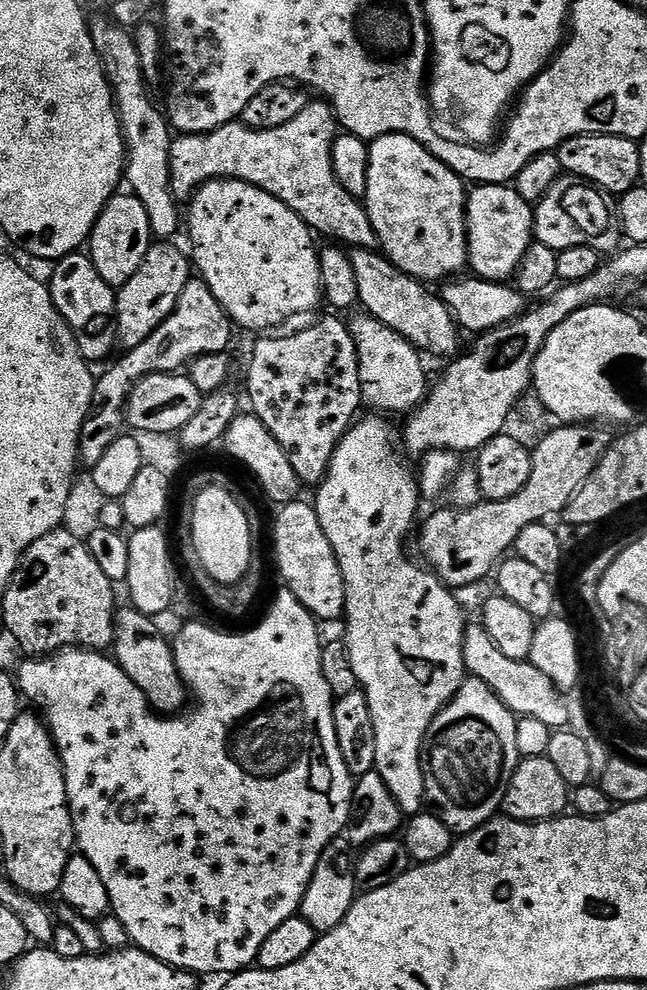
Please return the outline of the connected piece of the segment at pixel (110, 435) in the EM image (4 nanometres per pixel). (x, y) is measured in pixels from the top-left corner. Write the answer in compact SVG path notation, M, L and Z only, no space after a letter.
M199 278L188 280L186 290L182 290L182 298L178 298L178 306L174 306L170 318L166 318L166 322L162 322L162 326L158 326L158 330L154 330L150 338L127 349L121 360L113 359L107 365L109 368L96 376L90 410L80 435L80 464L88 470L98 466L98 461L101 460L102 454L106 454L108 447L117 438L125 435L128 399L132 387L142 382L142 378L163 372L179 373L187 369L192 361L206 354L228 352L232 331L232 319L226 314L218 298L214 298L210 286L206 286L206 282Z

